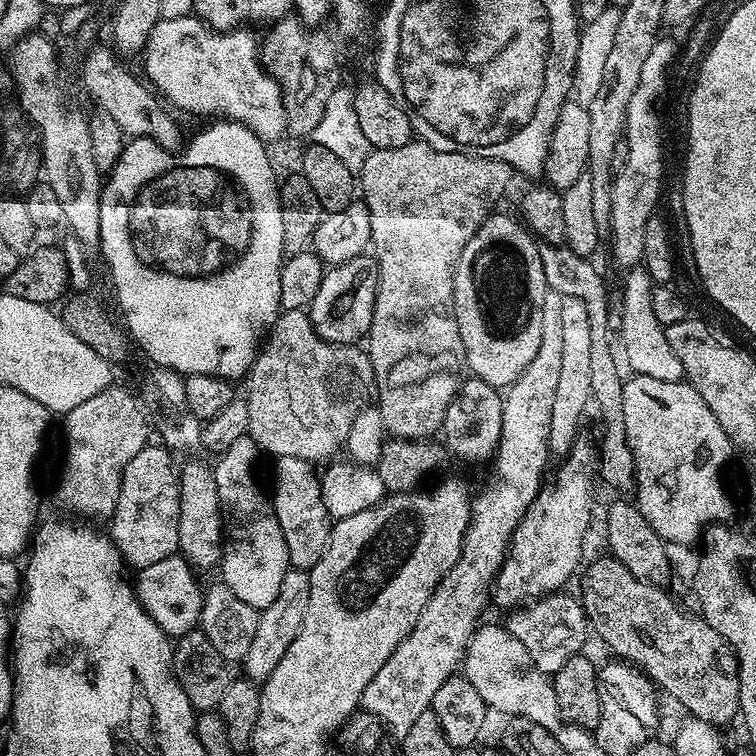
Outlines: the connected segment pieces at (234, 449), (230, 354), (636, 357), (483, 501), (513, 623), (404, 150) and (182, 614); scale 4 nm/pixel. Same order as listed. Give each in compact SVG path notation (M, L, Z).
M244 435L226 451L219 453L217 460L220 461L214 464L214 471L220 506L227 517L226 532L232 535L232 540L225 539L222 544L219 579L237 598L242 598L246 606L262 610L278 598L278 590L282 590L282 578L286 578L290 570L290 554L286 550L286 540L282 538L278 522L270 518L269 501L265 493L264 496L260 493L260 484L256 481L256 456L256 443L251 436Z
M228 118L221 124L212 124L204 128L192 141L185 143L175 152L153 140L132 138L125 143L122 154L116 159L116 165L107 173L101 190L101 210L99 225L101 227L99 254L104 255L108 263L108 272L112 275L112 284L116 287L116 300L124 311L123 327L129 337L156 363L155 367L177 373L181 377L194 374L210 374L229 382L243 377L262 341L267 337L276 317L280 315L280 267L284 265L285 255L282 250L282 206L280 205L280 189L278 175L272 169L272 160L268 157L269 149L254 135L245 124L237 124L235 119Z
M643 266L627 269L624 280L624 297L620 300L620 332L618 328L618 340L624 343L624 356L628 359L631 371L637 376L646 378L659 378L662 382L681 383L684 380L682 362L678 362L678 354L670 350L664 333L665 325L654 318L654 305L650 302L652 279Z
M548 291L546 302L542 302L542 342L538 345L538 354L534 354L530 366L518 374L515 382L503 389L502 434L500 445L494 453L496 477L472 503L472 517L458 562L454 562L454 566L444 575L430 602L426 602L426 610L418 614L414 630L410 630L394 654L386 658L386 666L382 666L382 670L370 678L370 686L366 686L360 699L360 708L377 716L396 738L403 738L410 731L415 720L431 709L434 694L441 689L442 684L457 675L469 650L469 643L477 635L476 623L484 607L490 604L490 593L508 554L508 544L514 530L541 490L545 479L544 467L550 461L550 414L562 363L560 311L563 301L563 296Z
M566 592L552 593L515 609L506 621L506 629L528 649L528 653L541 673L553 676L572 656L583 651L588 635L587 616L583 603Z
M416 138L406 146L397 148L377 148L369 151L366 162L358 173L358 188L362 193L362 203L370 212L370 230L372 231L371 251L374 253L378 264L378 290L374 302L374 314L372 325L366 337L366 351L372 363L372 375L374 377L375 391L380 391L380 417L384 423L384 431L389 437L398 440L422 440L432 438L432 435L441 431L444 423L444 415L450 402L456 397L462 383L460 371L466 368L466 353L464 343L458 330L458 322L454 315L454 278L456 277L456 263L462 258L462 250L466 250L466 242L474 238L474 234L486 222L488 217L493 215L492 203L503 194L508 188L508 179L514 176L513 169L508 167L506 162L487 160L477 156L467 156L457 152L443 152L434 150L423 140Z
M177 554L170 558L162 558L162 562L154 562L154 566L146 566L135 573L134 591L138 602L144 607L144 612L155 622L159 628L170 638L185 635L188 631L195 629L200 622L200 611L204 605L204 592L202 584L196 581L192 566L184 559L183 555Z

